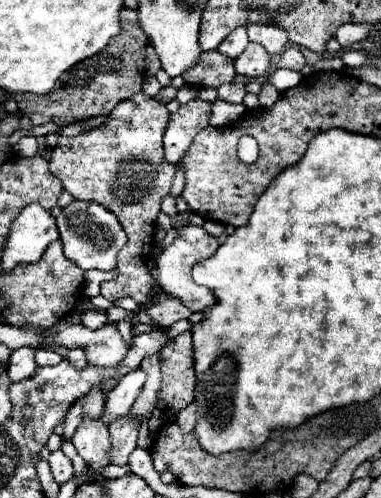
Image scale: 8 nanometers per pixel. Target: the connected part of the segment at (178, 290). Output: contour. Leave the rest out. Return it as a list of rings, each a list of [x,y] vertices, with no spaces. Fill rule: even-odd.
[[[186,226],[186,228],[182,228],[180,236],[156,260],[156,276],[158,276],[160,288],[168,296],[178,296],[178,300],[182,300],[182,304],[186,304],[186,308],[190,308],[192,312],[204,312],[206,308],[210,308],[214,304],[214,294],[206,286],[198,286],[192,280],[192,266],[198,260],[214,256],[218,246],[220,246],[218,238],[208,234],[202,226]]]

